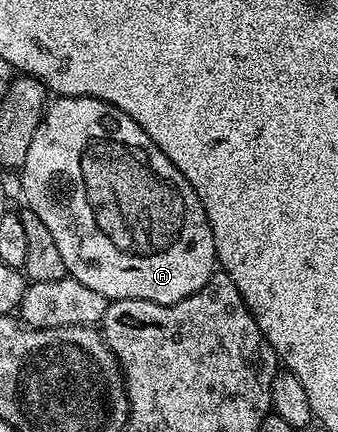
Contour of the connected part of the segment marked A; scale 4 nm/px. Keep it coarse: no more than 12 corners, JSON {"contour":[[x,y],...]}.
{"contour":[[98,97],[20,176],[67,274],[180,303],[216,271],[190,181]]}

